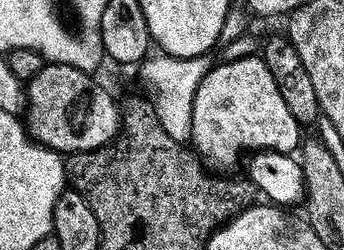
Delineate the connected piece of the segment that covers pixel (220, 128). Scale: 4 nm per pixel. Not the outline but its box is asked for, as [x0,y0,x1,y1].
[190,57,304,168]

